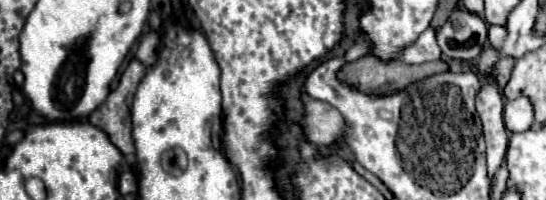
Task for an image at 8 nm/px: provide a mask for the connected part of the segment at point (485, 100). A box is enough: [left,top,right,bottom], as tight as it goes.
[475,83,509,175]

